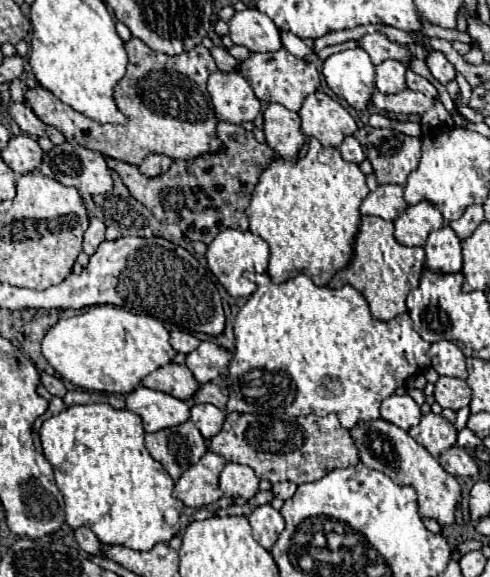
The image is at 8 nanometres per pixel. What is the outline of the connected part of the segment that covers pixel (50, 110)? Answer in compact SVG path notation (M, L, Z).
M132 37L126 43L126 53L128 71L118 81L118 87L114 87L114 101L116 107L126 115L128 123L118 125L90 121L58 101L48 89L40 85L24 93L26 105L46 125L58 127L66 141L74 141L102 153L104 157L112 157L130 165L140 165L148 153L162 153L172 159L194 159L202 153L222 149L222 143L216 137L216 115L206 91L208 75L216 71L210 51L204 45L198 45L188 53L170 57Z

